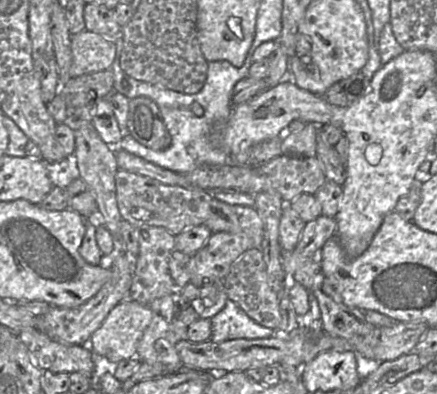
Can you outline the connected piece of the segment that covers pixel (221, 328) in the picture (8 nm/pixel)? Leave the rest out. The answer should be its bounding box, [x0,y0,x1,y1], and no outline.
[210,300,274,343]

